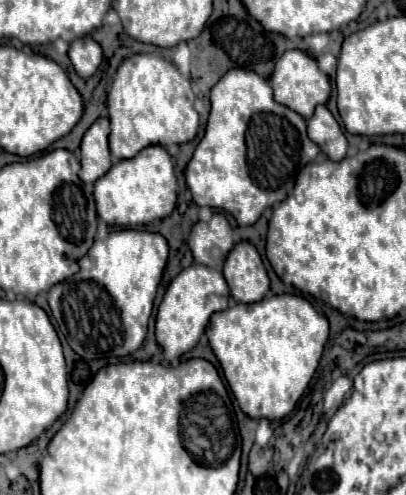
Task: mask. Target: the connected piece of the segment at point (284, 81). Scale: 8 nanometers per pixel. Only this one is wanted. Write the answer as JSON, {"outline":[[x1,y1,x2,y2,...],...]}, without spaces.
{"outline":[[292,49,286,51,274,67,274,73,270,77,270,85,274,89,274,99,284,105,290,107,292,111,298,111,304,119,310,119,310,115,314,113,314,107,320,103,326,103,330,97,330,79,326,73,320,71,320,67,316,65,316,61,306,55,304,51]]}

